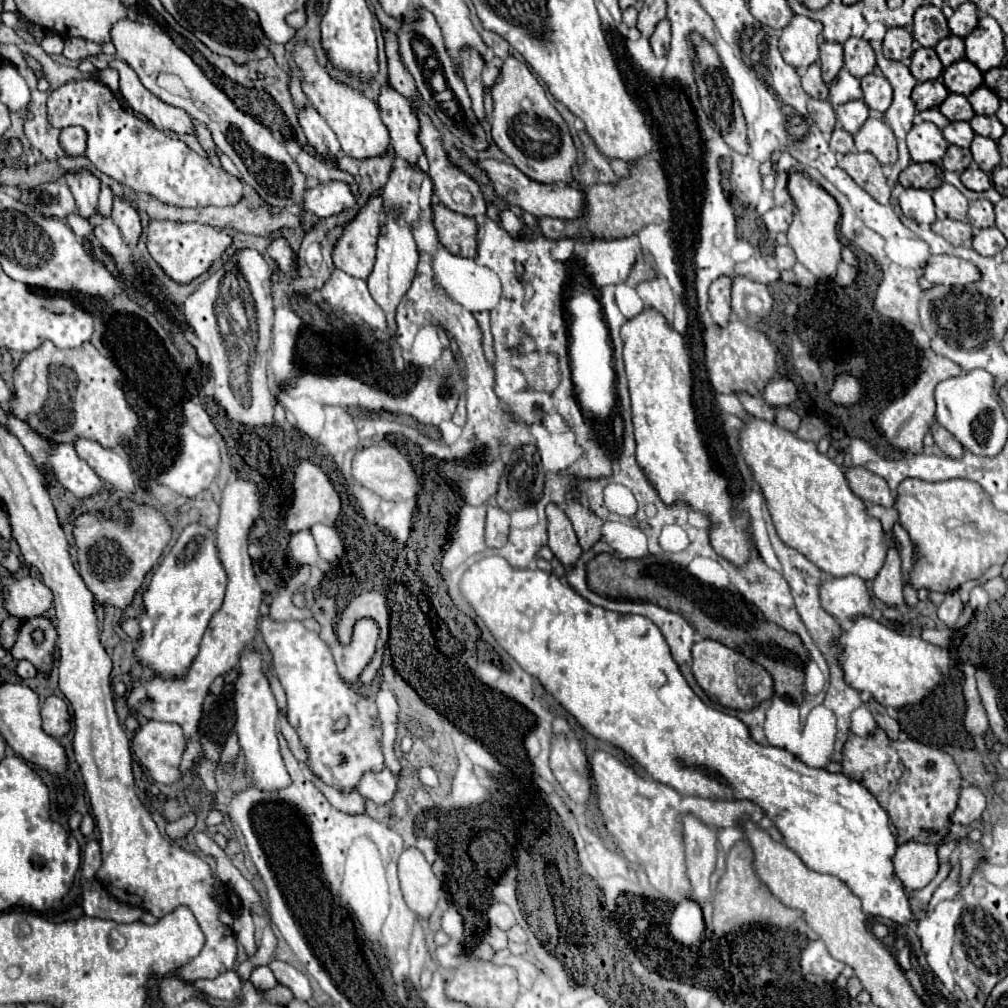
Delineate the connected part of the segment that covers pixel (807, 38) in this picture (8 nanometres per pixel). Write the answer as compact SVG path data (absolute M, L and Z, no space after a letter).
M794 16L790 26L782 30L780 36L780 52L784 60L794 66L810 66L818 62L818 36L822 34L822 24L816 20L810 20L806 16Z

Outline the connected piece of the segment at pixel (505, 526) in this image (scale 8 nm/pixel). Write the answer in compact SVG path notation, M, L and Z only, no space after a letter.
M488 506L486 516L486 544L490 548L502 548L508 540L510 532L510 521L513 515L500 510L498 506Z

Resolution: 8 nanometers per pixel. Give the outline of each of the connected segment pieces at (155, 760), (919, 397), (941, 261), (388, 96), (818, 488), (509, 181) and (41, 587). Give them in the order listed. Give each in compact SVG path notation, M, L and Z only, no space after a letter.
M148 720L136 730L132 750L156 782L176 784L184 778L180 772L186 750L186 736L182 734L182 726Z
M934 352L926 354L926 362L928 362L928 368L922 372L922 376L916 380L916 384L902 398L894 400L886 410L882 410L878 414L878 426L882 428L888 442L894 448L900 448L906 452L916 452L916 454L922 452L922 440L930 428L930 422L934 420L934 388L936 388L936 384L964 372L956 362L950 362L948 358L942 358L940 354L934 354Z
M932 256L924 266L924 278L932 284L944 286L966 286L970 282L978 282L982 272L968 260L956 256Z
M384 84L380 88L378 104L396 156L408 160L410 164L416 164L418 154L422 154L422 146L416 140L418 118L412 112L408 100L402 98L402 94L398 94L390 84Z
M748 418L744 422L744 430L740 434L740 448L746 458L746 464L754 474L754 480L762 488L778 536L788 546L802 552L822 572L828 572L836 578L856 574L862 580L874 580L878 576L878 570L886 560L886 550L890 546L898 546L896 536L892 530L884 532L882 524L866 512L864 502L848 488L844 472L838 464L834 464L834 460L830 460L826 454L820 454L814 442L804 442L796 434L756 418Z
M478 160L478 164L488 172L490 180L494 182L496 194L506 198L510 204L518 204L522 206L526 212L534 214L536 218L562 218L562 220L570 220L570 218L578 218L578 214L582 214L582 194L586 194L584 190L576 190L568 184L542 184L536 180L530 180L526 174L522 174L514 164L508 162L500 162L500 160Z
M32 576L6 578L4 590L6 590L6 610L22 620L42 616L54 604L50 588L40 578Z

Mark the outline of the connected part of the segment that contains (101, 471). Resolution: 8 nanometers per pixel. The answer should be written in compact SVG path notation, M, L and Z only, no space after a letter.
M76 438L74 440L74 448L76 448L76 454L82 460L86 460L88 466L108 486L116 486L116 488L120 488L126 494L136 490L134 476L132 476L132 466L130 466L130 458L128 456L122 458L112 448L104 448L102 444L86 440L86 438Z

